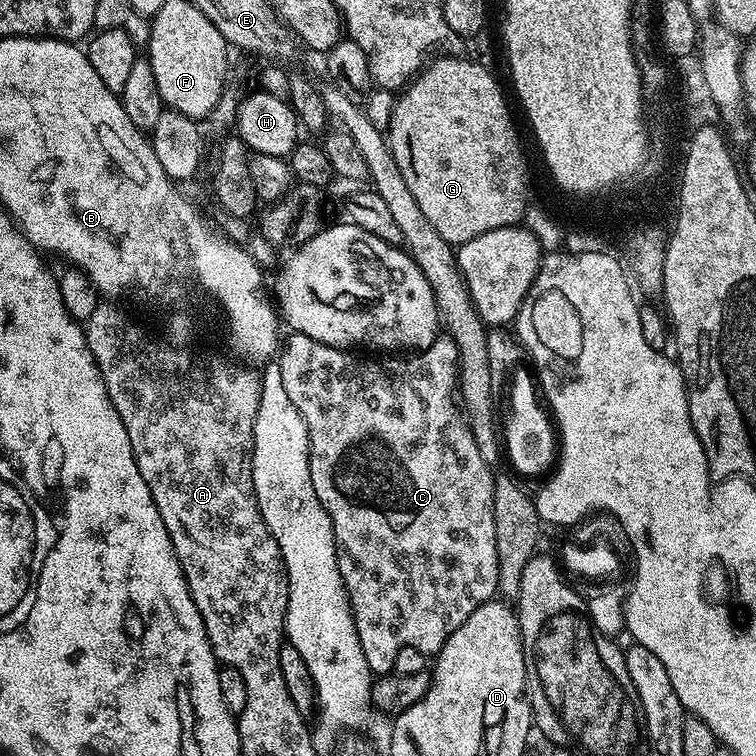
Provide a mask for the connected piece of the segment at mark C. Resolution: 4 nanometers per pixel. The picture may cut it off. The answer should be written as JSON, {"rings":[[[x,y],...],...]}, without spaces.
{"rings":[[[301,332],[289,335],[289,340],[283,341],[282,347],[278,352],[278,363],[282,370],[282,386],[286,390],[286,395],[290,398],[290,402],[294,406],[298,406],[298,414],[302,414],[302,418],[306,422],[306,430],[308,431],[308,461],[310,462],[310,482],[314,482],[314,494],[318,494],[318,502],[322,502],[322,506],[326,510],[326,514],[330,514],[330,522],[334,530],[334,538],[336,539],[336,561],[338,562],[338,570],[342,574],[342,582],[346,586],[346,594],[348,601],[352,607],[352,617],[354,618],[354,626],[358,630],[358,642],[362,642],[362,654],[366,654],[366,666],[370,666],[370,670],[377,677],[387,676],[392,672],[394,666],[394,658],[398,654],[398,650],[402,650],[402,646],[414,646],[414,650],[422,650],[425,654],[435,654],[446,642],[446,638],[450,638],[450,634],[454,634],[454,630],[458,630],[458,626],[462,626],[462,622],[466,622],[466,618],[470,618],[470,614],[474,614],[474,610],[478,610],[478,606],[482,606],[486,601],[493,599],[498,592],[498,546],[494,542],[494,486],[496,485],[496,476],[494,475],[493,465],[487,464],[485,459],[481,457],[481,451],[474,440],[474,434],[465,420],[461,411],[461,405],[458,403],[457,393],[457,372],[459,370],[459,352],[458,346],[452,341],[447,334],[441,334],[436,337],[436,341],[428,348],[417,351],[409,360],[392,360],[396,358],[380,358],[384,360],[363,360],[363,355],[353,354],[351,351],[343,348],[331,348],[328,344],[318,342],[314,338],[310,338]]]}

